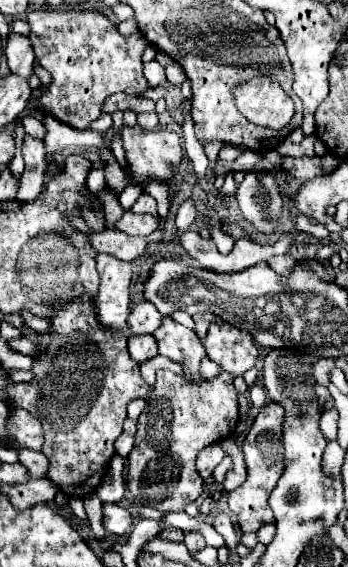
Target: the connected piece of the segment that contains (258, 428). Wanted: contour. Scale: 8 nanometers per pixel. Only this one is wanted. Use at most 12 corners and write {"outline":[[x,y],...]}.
{"outline":[[268,402],[244,440],[248,478],[228,494],[244,534],[274,522],[282,408]]}

